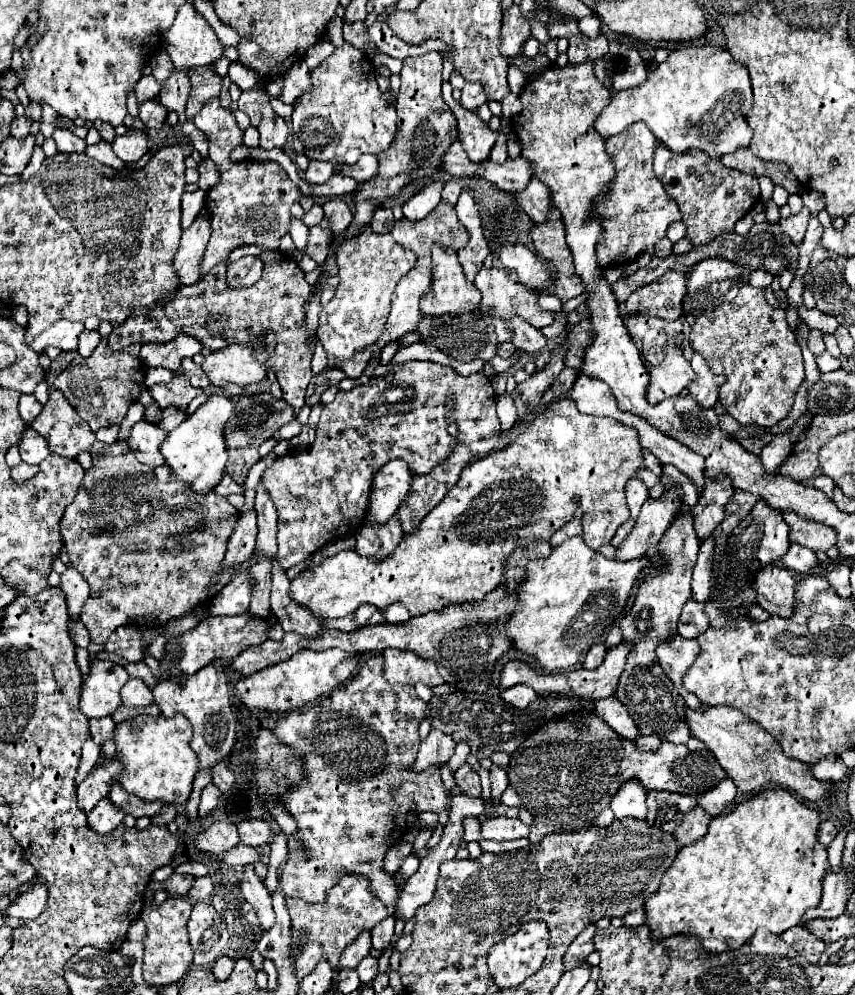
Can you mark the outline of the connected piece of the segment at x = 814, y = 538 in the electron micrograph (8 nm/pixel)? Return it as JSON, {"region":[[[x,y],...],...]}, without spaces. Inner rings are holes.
{"region":[[[783,509],[781,515],[783,515],[783,521],[791,529],[789,531],[789,541],[791,543],[809,547],[815,553],[817,551],[827,551],[829,547],[837,545],[837,533],[829,525],[807,519],[807,517],[801,517],[791,509]]]}

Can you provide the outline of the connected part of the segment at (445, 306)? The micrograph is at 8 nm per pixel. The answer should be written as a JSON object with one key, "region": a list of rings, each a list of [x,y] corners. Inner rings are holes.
{"region":[[[433,247],[433,285],[429,293],[421,299],[421,311],[431,317],[439,315],[461,315],[461,313],[475,313],[481,303],[481,293],[475,289],[473,283],[469,283],[463,275],[463,267],[457,259],[457,253],[451,249]]]}

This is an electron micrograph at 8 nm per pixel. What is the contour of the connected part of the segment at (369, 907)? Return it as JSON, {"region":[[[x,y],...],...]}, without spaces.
{"region":[[[345,875],[329,893],[323,905],[305,903],[303,899],[287,899],[289,915],[293,921],[293,953],[297,953],[297,975],[311,973],[317,961],[323,957],[337,969],[337,957],[345,945],[349,945],[361,931],[371,931],[381,923],[389,909],[371,893],[369,879],[365,875]]]}

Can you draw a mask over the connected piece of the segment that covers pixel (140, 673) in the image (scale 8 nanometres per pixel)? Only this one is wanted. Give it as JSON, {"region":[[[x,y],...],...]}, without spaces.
{"region":[[[139,661],[139,663],[123,663],[123,667],[127,669],[129,677],[139,677],[139,679],[143,679],[147,687],[157,685],[157,677],[149,671],[149,667],[147,667],[143,661]]]}

